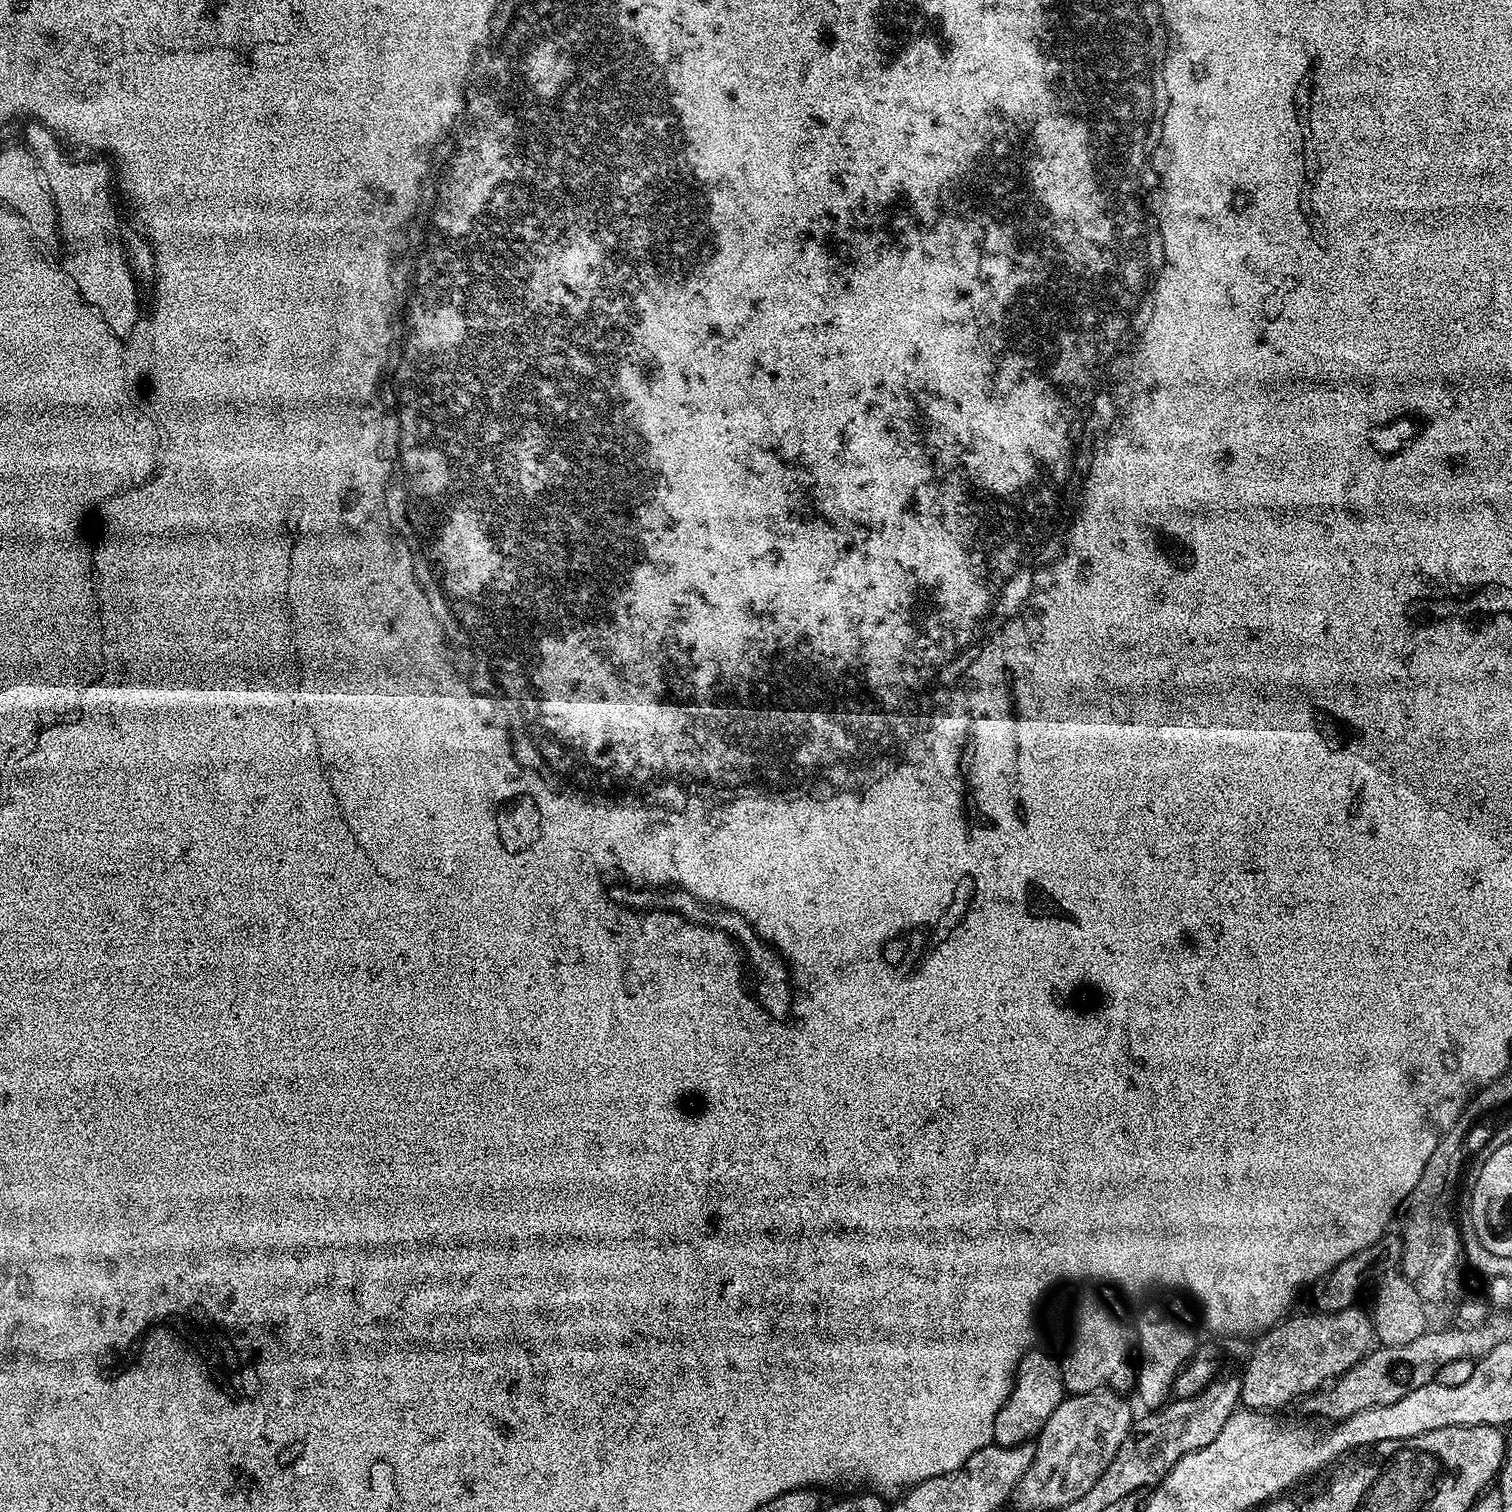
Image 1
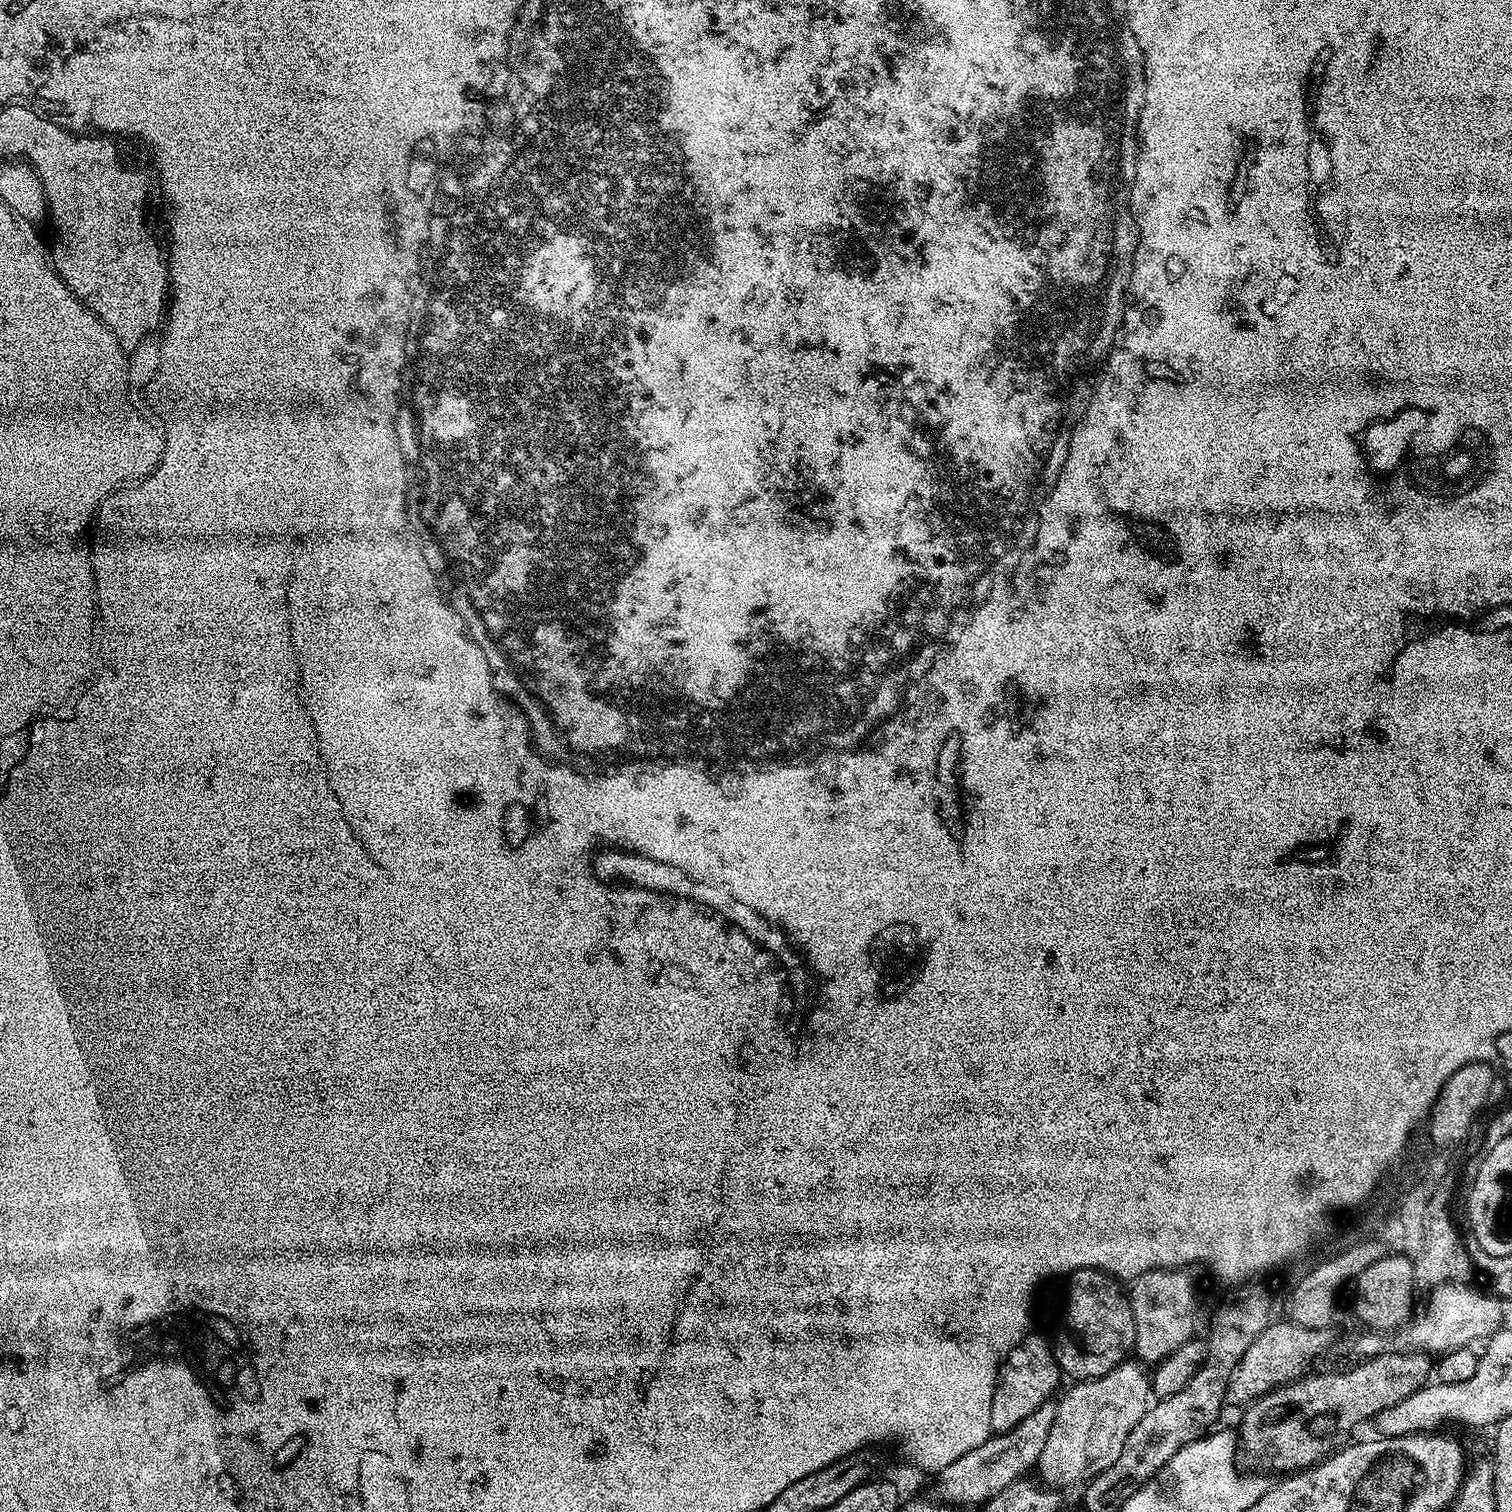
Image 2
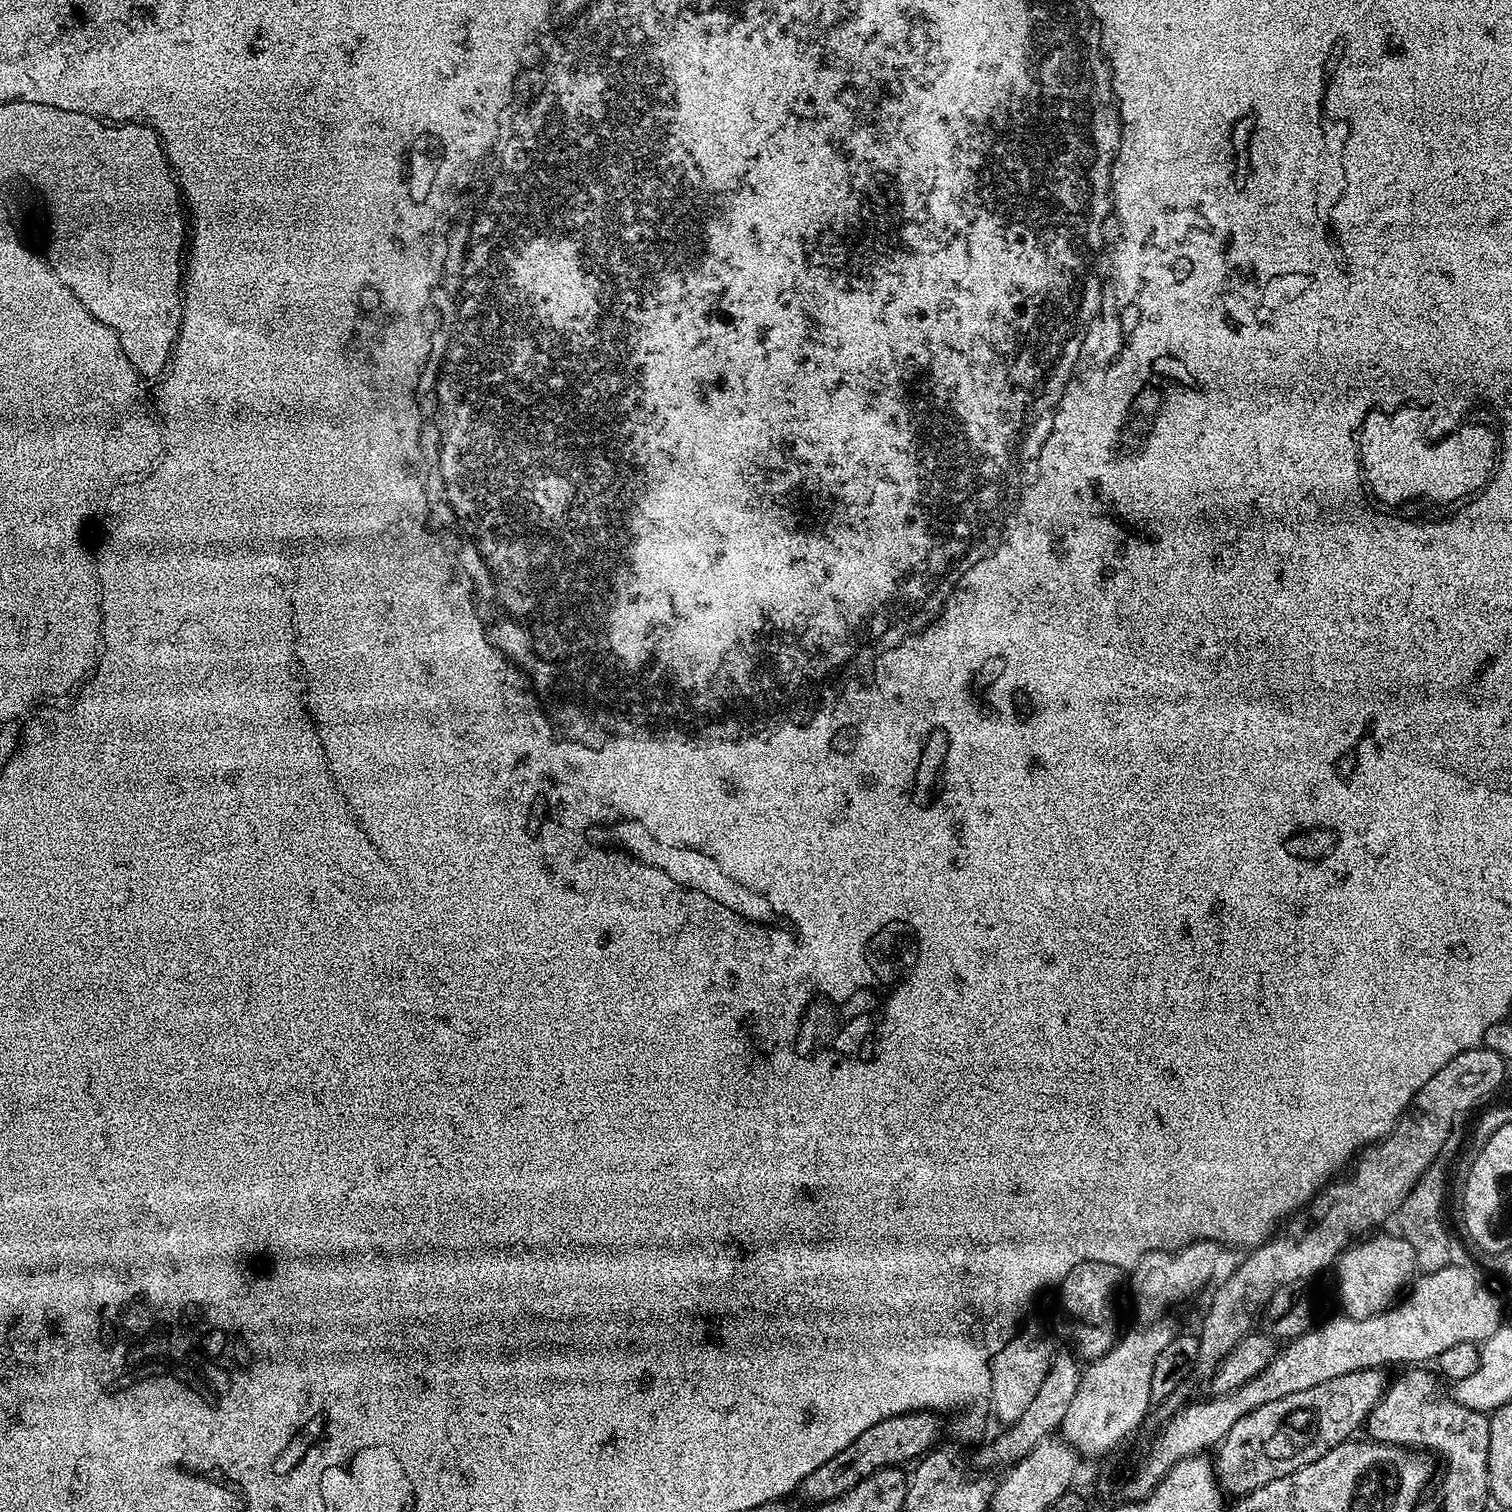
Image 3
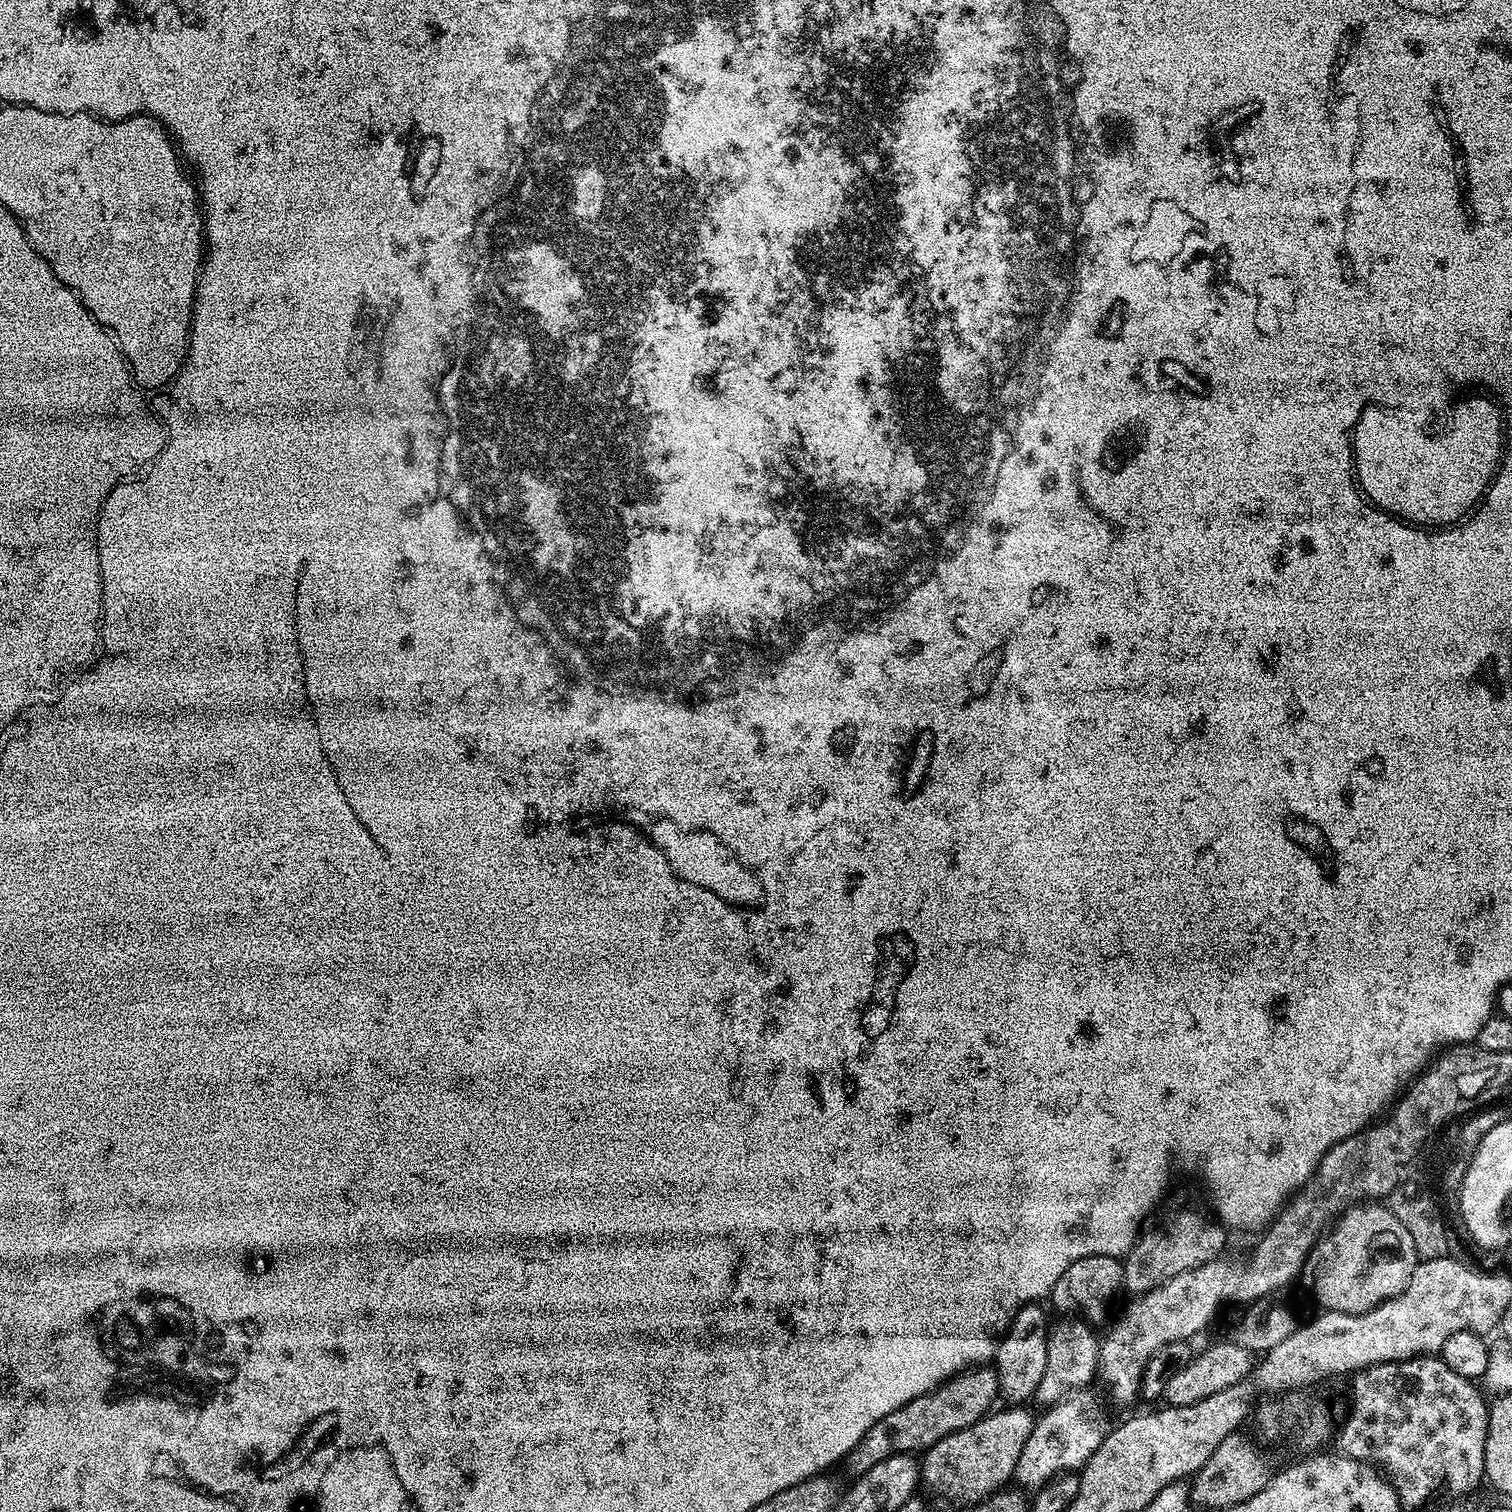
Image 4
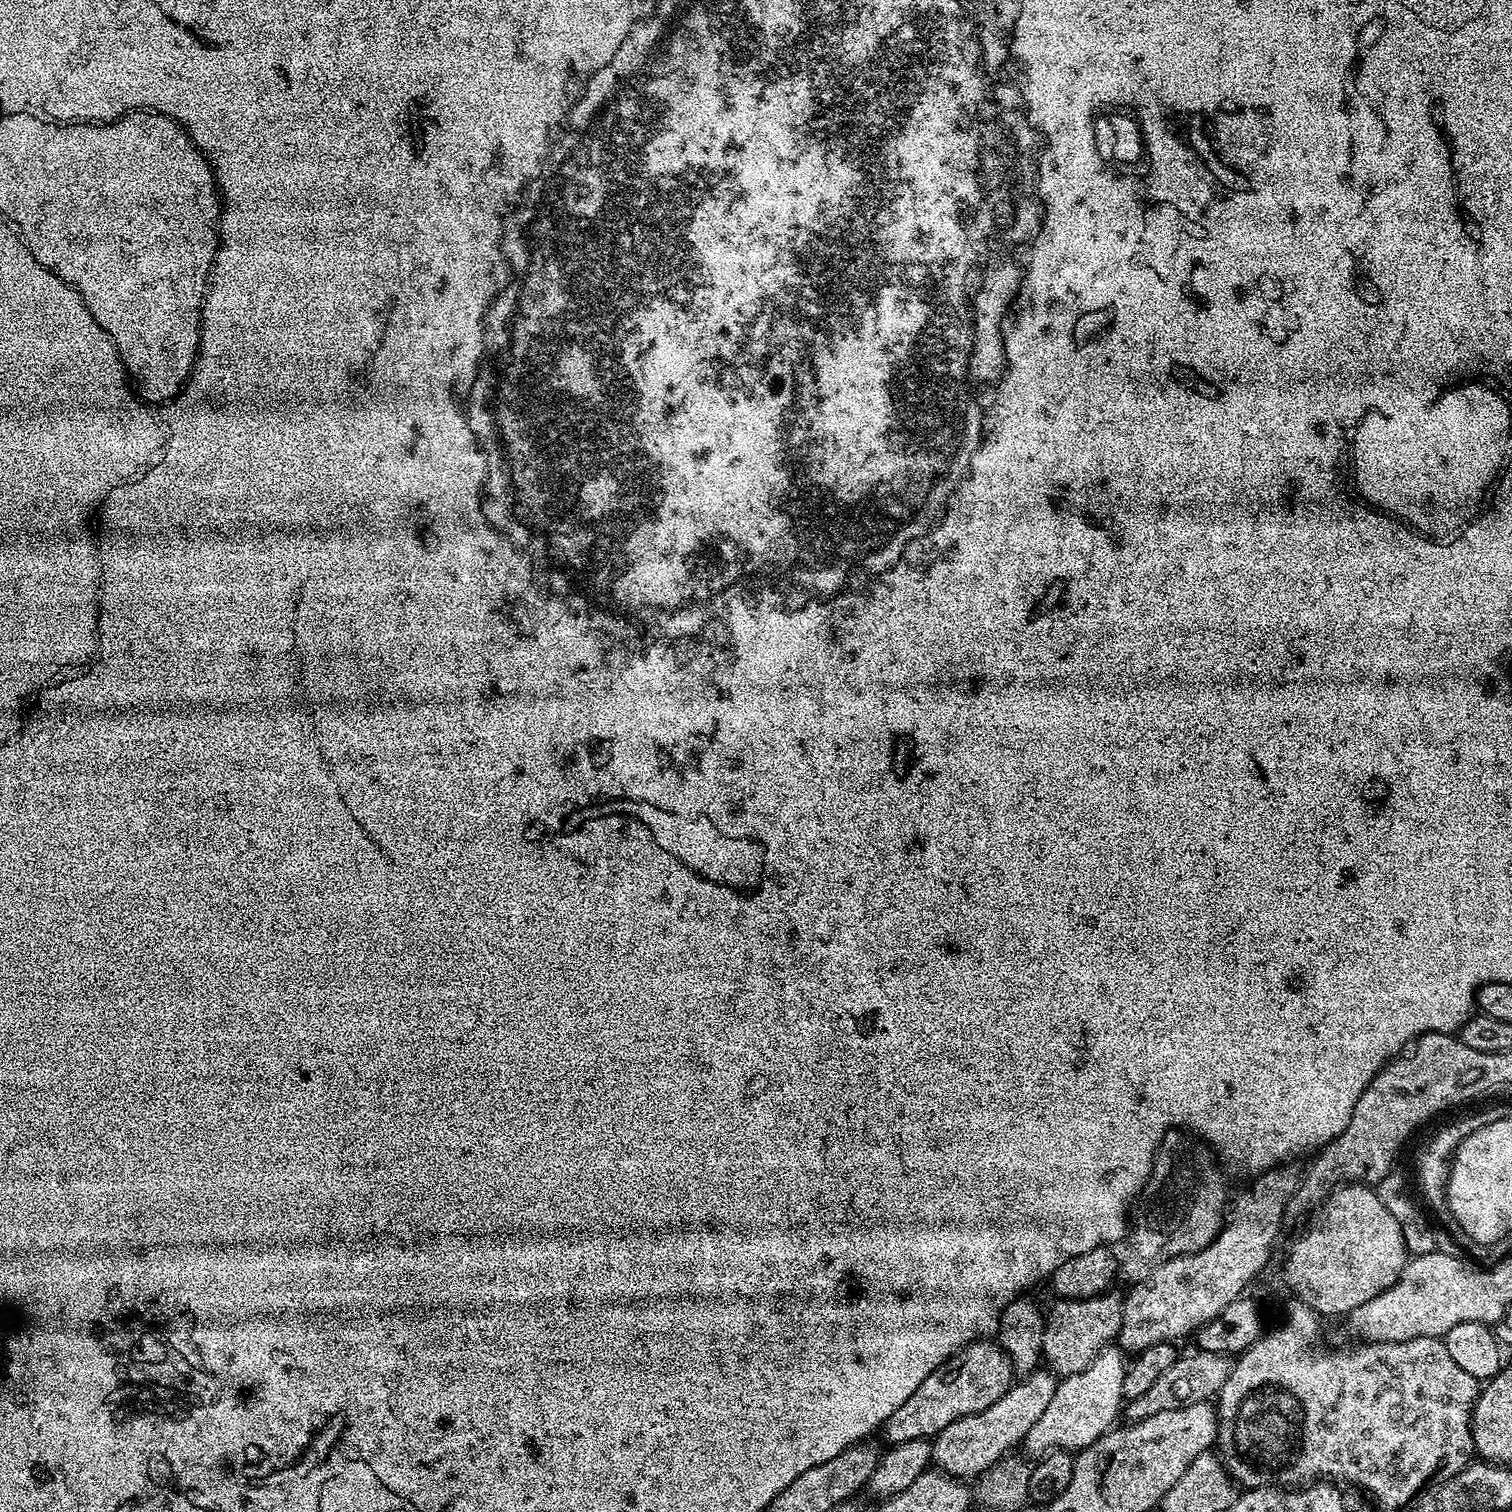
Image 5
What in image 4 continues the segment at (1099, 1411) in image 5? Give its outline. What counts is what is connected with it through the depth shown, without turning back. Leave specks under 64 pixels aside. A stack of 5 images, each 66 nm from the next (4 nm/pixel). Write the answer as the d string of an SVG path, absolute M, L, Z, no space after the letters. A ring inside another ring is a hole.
M1073 1394L1056 1401L1045 1411L1048 1413L1044 1417L1035 1421L1032 1433L1018 1454L1014 1473L1015 1483L1021 1489L1037 1490L1059 1473L1075 1473L1083 1469L1084 1463L1104 1441L1106 1427L1095 1416L1096 1404L1090 1397L1082 1395L1086 1394Z

